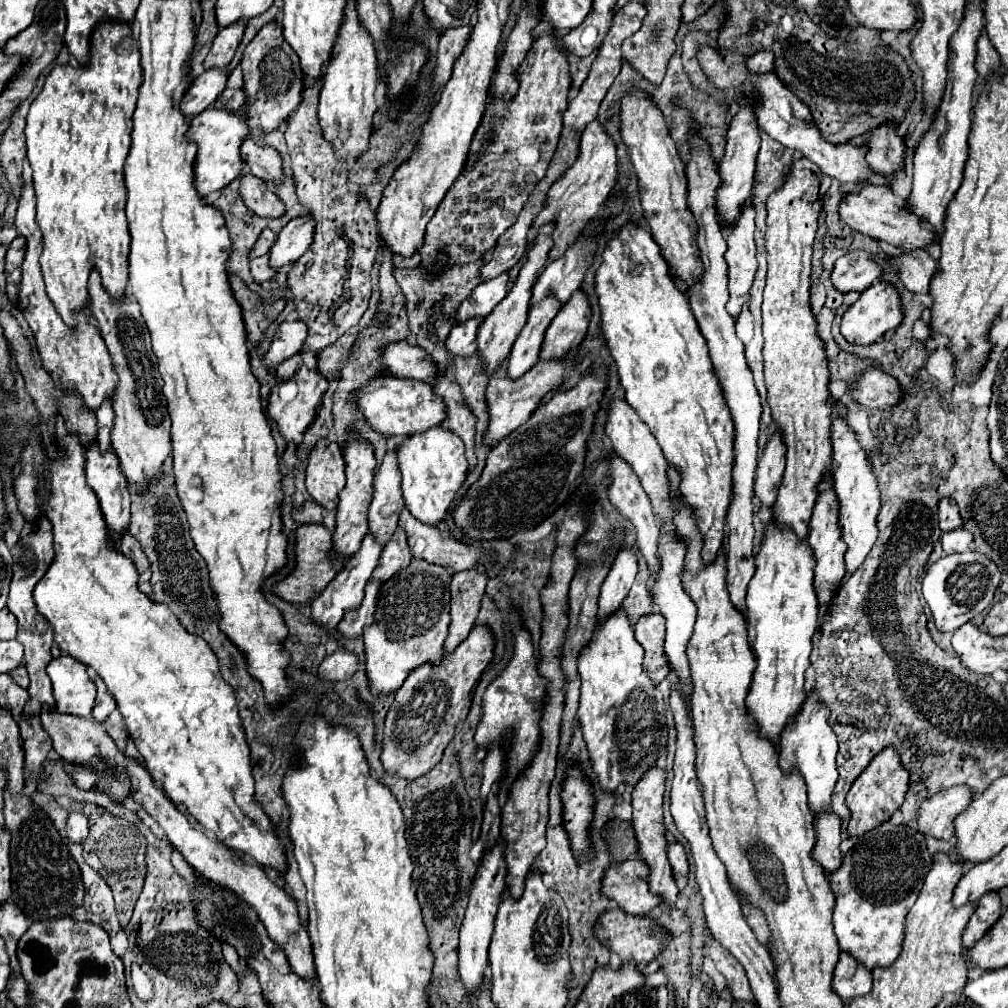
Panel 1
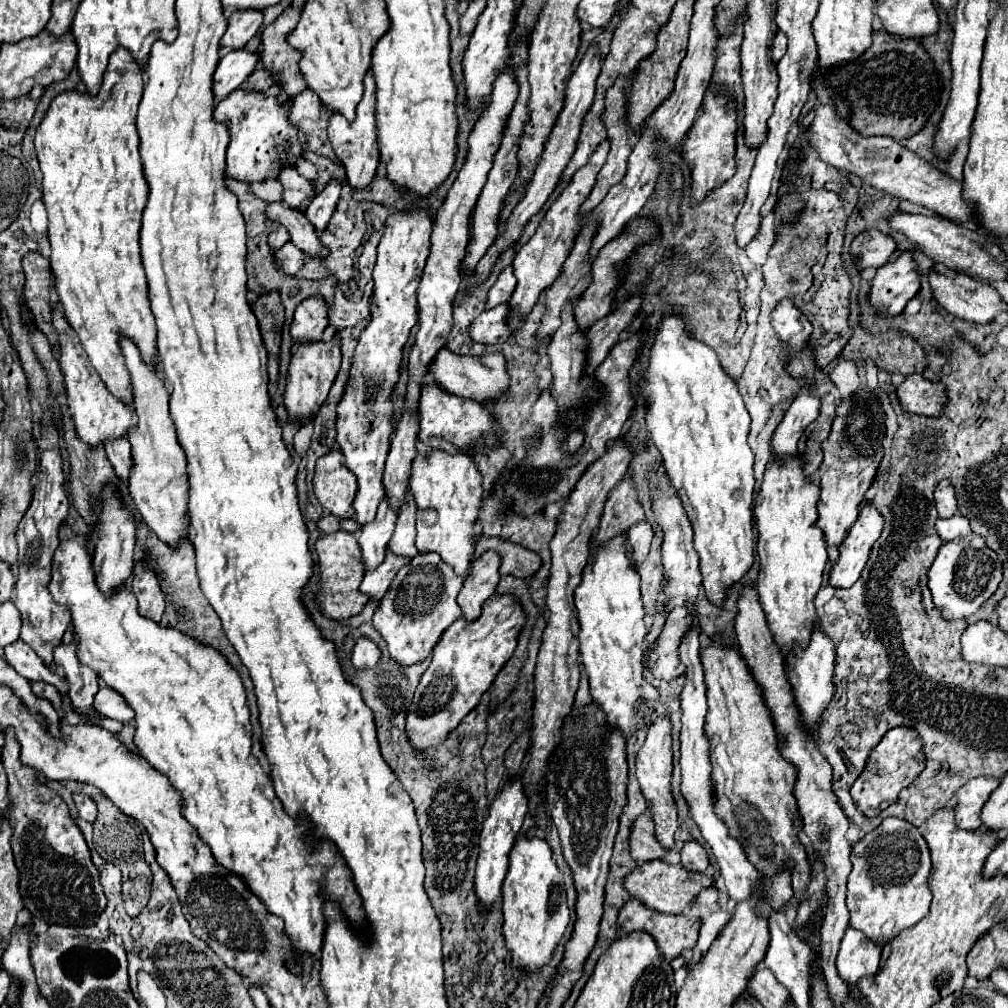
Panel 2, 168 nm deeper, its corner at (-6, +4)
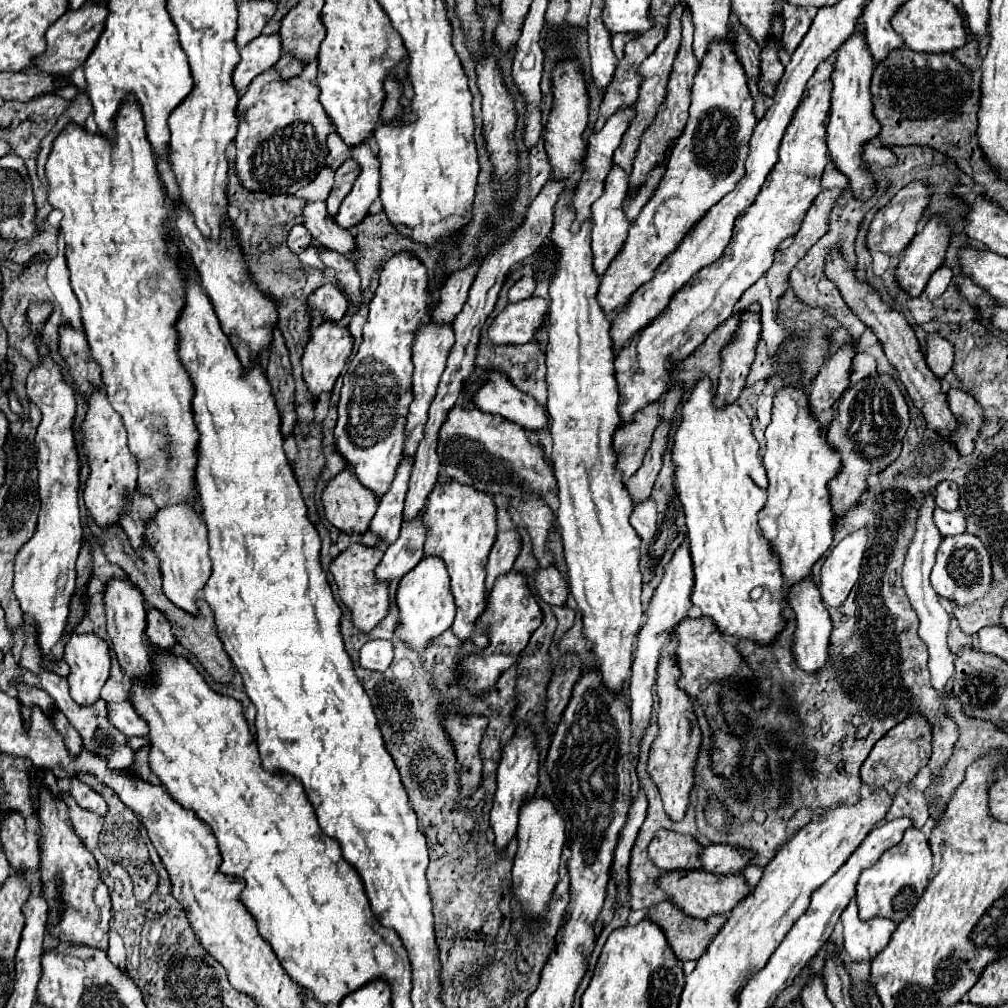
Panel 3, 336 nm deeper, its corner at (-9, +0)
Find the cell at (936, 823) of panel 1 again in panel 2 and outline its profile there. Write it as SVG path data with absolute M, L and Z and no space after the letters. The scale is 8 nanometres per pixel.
M977 777L971 779L967 785L961 787L961 791L957 791L957 805L955 805L955 817L957 817L957 825L961 829L967 831L975 831L979 829L981 823L981 807L985 803L985 799L989 799L989 795L999 787L1001 779L995 777Z

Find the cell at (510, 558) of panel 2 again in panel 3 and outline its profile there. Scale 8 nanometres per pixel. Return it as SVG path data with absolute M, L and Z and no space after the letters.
M538 567L534 573L534 583L538 595L550 605L564 605L568 597L568 587L556 567Z

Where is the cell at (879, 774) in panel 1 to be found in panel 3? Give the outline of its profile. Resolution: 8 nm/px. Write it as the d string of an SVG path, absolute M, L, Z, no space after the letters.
M910 715L908 719L904 719L902 723L898 723L896 727L892 727L870 751L868 759L864 761L862 769L860 769L860 777L862 777L862 785L868 785L870 791L878 791L882 785L882 781L888 783L896 783L896 785L908 785L914 775L930 761L930 753L932 753L932 731L928 721L922 715Z

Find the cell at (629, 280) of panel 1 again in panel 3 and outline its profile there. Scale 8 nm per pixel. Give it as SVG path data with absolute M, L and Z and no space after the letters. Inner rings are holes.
M702 377L698 379L690 389L688 389L688 397L682 401L682 419L680 419L680 425L674 433L674 445L672 445L672 465L674 465L674 481L676 481L676 491L678 491L678 499L682 501L684 505L684 513L686 513L686 527L688 527L688 539L690 539L690 551L692 551L692 563L694 563L694 589L692 589L692 603L696 607L702 609L702 613L706 617L712 617L714 623L718 625L720 631L724 633L730 633L730 635L736 635L736 637L750 637L758 643L770 643L774 641L774 637L784 629L784 619L780 615L782 607L786 605L784 601L784 593L782 593L782 587L784 587L784 579L782 579L782 573L780 573L780 563L776 559L776 555L770 551L770 543L768 539L762 535L760 527L758 527L758 521L756 521L756 515L758 511L764 507L764 499L766 499L766 489L758 487L752 477L750 477L750 463L752 463L752 457L758 457L758 443L752 435L752 429L750 429L750 417L736 405L736 403L728 403L724 407L716 407L714 405L714 391L712 391L712 381L710 377ZM754 591L760 591L758 593L758 599L752 599Z

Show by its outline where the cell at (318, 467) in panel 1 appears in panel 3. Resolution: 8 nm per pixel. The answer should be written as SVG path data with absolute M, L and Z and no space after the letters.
M352 467L328 481L322 491L322 503L326 519L348 535L364 533L378 507L376 495L356 479Z

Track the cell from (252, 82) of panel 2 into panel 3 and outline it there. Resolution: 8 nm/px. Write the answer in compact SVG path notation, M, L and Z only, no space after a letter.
M282 55L280 61L274 65L274 69L282 75L282 79L292 79L292 77L296 77L296 75L302 73L304 65L298 63L296 59L292 59L290 55Z

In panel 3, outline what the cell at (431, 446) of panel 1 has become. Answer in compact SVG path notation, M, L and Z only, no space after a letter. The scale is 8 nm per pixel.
M454 479L436 483L428 495L426 509L422 513L422 523L426 527L424 555L440 557L452 579L452 595L456 599L456 619L452 631L460 641L472 639L478 647L486 647L486 635L472 635L474 621L486 607L486 563L490 547L496 539L496 505L486 491L478 491L470 485L462 485Z

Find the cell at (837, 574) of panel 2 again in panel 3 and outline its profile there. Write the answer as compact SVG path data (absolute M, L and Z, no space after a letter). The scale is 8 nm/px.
M860 529L842 539L826 557L820 571L820 593L824 603L842 605L858 581L860 565L868 545L868 529Z

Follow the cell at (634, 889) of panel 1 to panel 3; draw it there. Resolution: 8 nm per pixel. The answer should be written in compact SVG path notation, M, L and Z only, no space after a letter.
M704 869L668 871L656 879L656 885L670 897L670 901L678 909L682 909L686 915L692 915L696 919L708 919L712 915L728 913L736 907L740 899L744 899L744 895L748 895L748 891L752 891L742 883L740 875L712 875Z

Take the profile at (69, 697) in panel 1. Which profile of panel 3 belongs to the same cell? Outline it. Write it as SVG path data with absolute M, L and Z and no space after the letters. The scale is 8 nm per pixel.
M72 633L66 639L64 645L64 653L62 659L68 663L70 673L68 673L68 683L70 683L70 695L78 705L90 707L100 699L100 689L106 683L108 675L110 675L110 653L108 653L108 645L104 639L96 637L94 633L90 635L78 635Z

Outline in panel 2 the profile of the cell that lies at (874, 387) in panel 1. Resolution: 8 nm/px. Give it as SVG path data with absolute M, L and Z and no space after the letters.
M909 375L899 387L897 395L907 413L925 417L941 415L947 403L947 387L939 381L929 381L923 375Z

